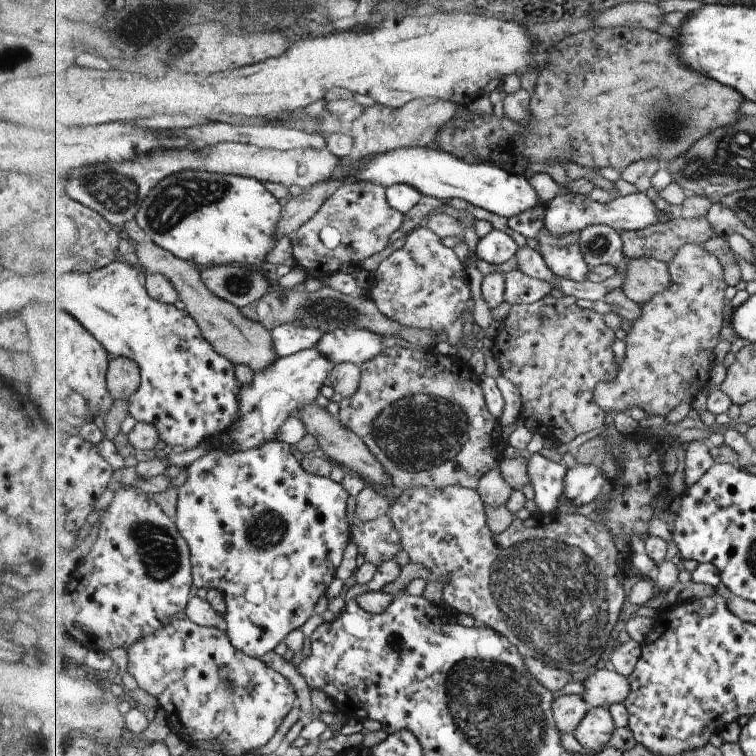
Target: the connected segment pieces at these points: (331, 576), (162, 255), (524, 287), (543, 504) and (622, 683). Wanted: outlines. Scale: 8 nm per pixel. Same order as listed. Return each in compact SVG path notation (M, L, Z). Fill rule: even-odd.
M279 440L268 442L267 445L248 451L234 453L213 451L187 466L187 470L189 472L187 480L178 490L180 497L175 522L192 552L195 586L208 590L217 589L224 593L228 608L226 614L228 627L226 631L232 640L233 646L253 658L263 658L265 654L275 651L277 646L283 643L289 634L301 628L311 618L314 614L315 604L319 602L319 598L323 596L324 592L327 592L327 588L335 580L337 568L343 562L345 548L347 548L349 540L353 538L352 529L349 522L347 522L347 500L349 500L350 494L342 484L335 482L331 477L317 476L306 471L301 461L291 454L290 444Z
M147 238L133 246L133 249L143 268L151 273L164 274L174 284L180 294L180 300L186 304L186 310L196 318L204 337L212 343L219 354L224 355L235 366L244 364L259 372L269 368L272 362L279 358L273 348L272 331L267 330L261 323L248 319L242 313L242 309L232 302L217 296L204 283L202 272L194 262L179 258Z
M517 269L506 274L504 297L512 305L528 305L545 298L551 288L554 288L551 281L533 278Z
M544 450L533 453L528 459L530 484L539 505L539 514L559 512L561 496L564 495L564 480L568 468L561 461L553 462L547 458Z
M609 665L593 671L583 684L582 697L591 708L610 707L612 704L624 703L631 692L628 677Z

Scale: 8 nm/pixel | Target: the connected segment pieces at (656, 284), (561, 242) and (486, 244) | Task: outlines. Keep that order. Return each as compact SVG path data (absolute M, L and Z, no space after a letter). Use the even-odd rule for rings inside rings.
M637 257L628 259L621 288L636 303L648 303L656 294L664 293L672 283L668 263L659 259Z
M547 225L538 232L538 250L544 255L555 276L579 282L588 279L590 266L582 251L581 235L582 232L577 231L555 236Z
M493 229L491 233L484 236L478 242L476 254L491 264L505 264L511 258L516 258L519 244L501 230Z

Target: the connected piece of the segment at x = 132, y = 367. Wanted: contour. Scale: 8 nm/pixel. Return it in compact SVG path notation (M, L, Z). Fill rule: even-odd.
M115 357L108 370L108 389L114 400L129 399L140 389L142 368L133 359Z

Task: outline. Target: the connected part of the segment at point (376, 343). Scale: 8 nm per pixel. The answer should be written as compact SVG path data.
M347 327L325 333L315 348L335 365L362 365L385 350L381 336L361 327Z

